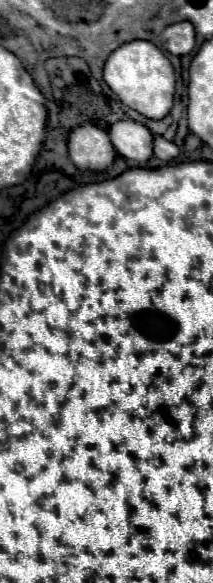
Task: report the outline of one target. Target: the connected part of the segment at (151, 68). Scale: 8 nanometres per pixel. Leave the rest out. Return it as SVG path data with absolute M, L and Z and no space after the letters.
M132 40L114 50L104 64L104 80L112 92L128 106L146 118L164 118L174 100L174 68L170 60L148 40Z

